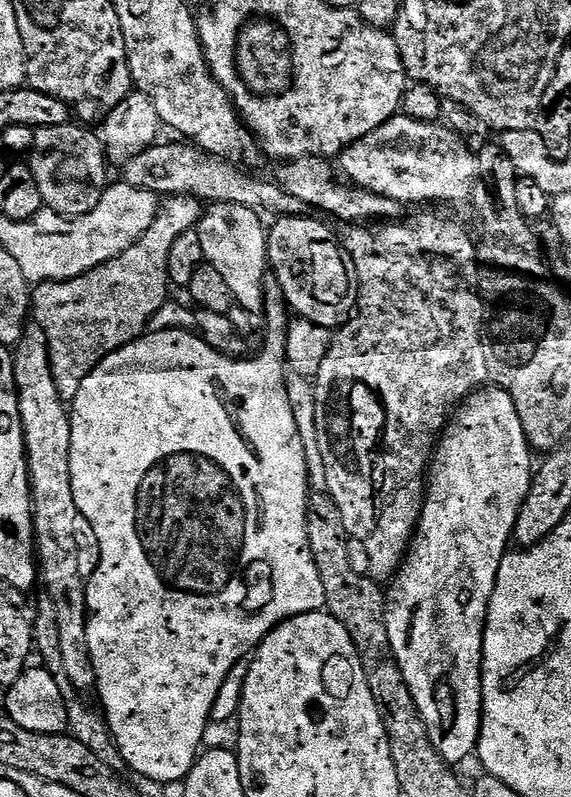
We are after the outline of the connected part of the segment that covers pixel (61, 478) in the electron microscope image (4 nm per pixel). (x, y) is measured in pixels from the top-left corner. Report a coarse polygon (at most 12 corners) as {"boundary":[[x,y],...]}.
{"boundary":[[42,326],[14,345],[32,519],[62,666],[96,687],[88,593],[68,540],[93,547],[70,486],[69,409]]}

